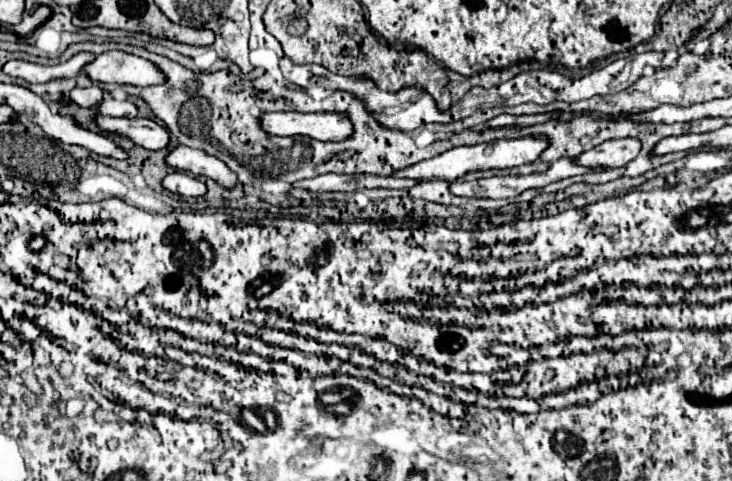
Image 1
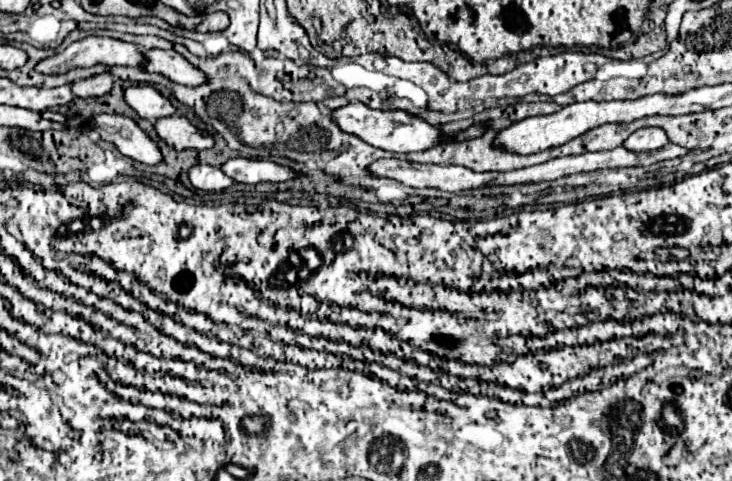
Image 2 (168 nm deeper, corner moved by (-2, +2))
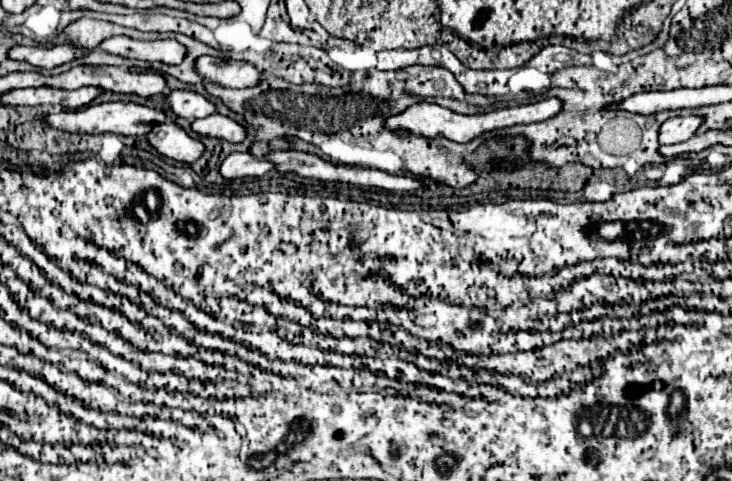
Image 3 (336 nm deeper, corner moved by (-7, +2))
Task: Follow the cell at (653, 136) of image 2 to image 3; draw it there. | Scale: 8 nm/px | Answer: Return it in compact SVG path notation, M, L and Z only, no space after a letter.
M687 115L687 117L673 117L665 121L659 129L659 143L661 145L671 145L671 143L681 143L687 141L695 135L699 125L705 119L701 115Z

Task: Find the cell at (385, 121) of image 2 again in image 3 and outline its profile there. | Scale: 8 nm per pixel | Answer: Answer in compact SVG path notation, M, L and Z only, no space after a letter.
M557 97L543 99L543 101L533 103L533 105L505 107L505 109L495 109L495 111L477 113L477 115L459 115L459 113L453 113L451 109L439 107L435 103L417 103L417 105L411 105L405 113L389 117L387 119L387 127L391 131L405 129L405 131L409 131L413 135L421 135L421 137L447 137L447 139L457 141L457 143L467 143L467 141L471 141L471 139L475 139L475 137L479 137L479 135L483 135L487 131L493 131L493 129L503 129L503 127L521 125L521 123L535 123L535 121L551 119L561 109L563 109L563 101L557 99Z

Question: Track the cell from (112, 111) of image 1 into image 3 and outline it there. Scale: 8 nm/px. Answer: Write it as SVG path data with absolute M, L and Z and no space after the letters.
M171 91L169 107L177 117L185 119L201 119L217 111L217 107L197 91Z

